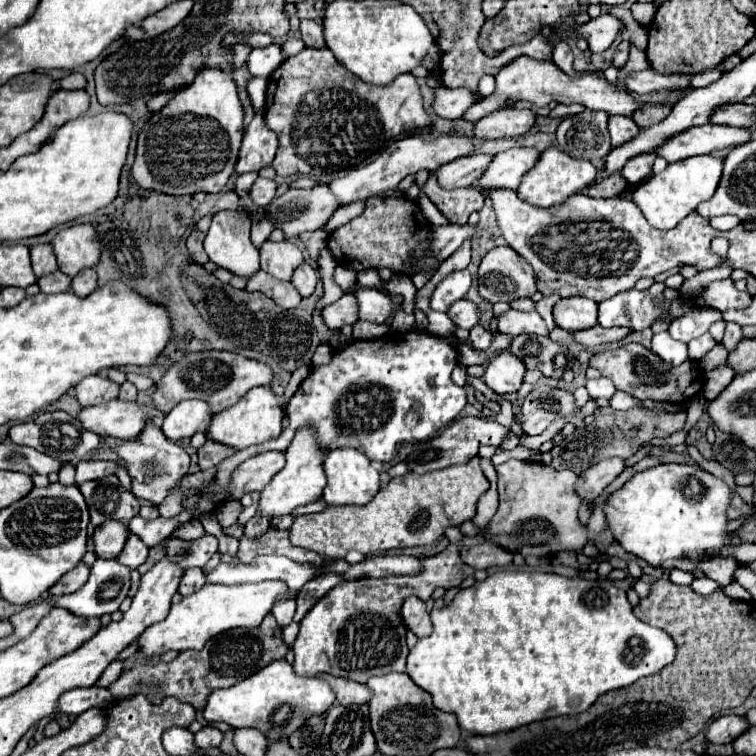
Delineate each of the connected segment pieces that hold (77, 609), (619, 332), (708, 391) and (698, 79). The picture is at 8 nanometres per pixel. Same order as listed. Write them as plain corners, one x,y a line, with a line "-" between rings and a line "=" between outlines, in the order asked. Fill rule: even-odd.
97,559
91,567
91,575
89,581
75,593
71,595
63,595
57,599
57,605
71,611
73,615
79,617
103,617
103,615
111,615
113,611
119,609
121,601
127,597
129,587
131,587
131,577
129,577
129,567
117,563
115,559
=
591,327
587,331
577,331
573,337
577,343
585,345
585,347
595,347
595,345
603,345
603,343
613,343
613,341
621,341
623,337
627,337
631,333
629,327
=
727,363
721,365
721,367
717,367
717,369
713,369
713,371
707,373
707,377
705,377
703,397
705,397
705,399
715,399
721,391
727,389
727,385
733,381
733,377
735,377
735,373
733,373
733,369
731,369
=
711,69
711,71
703,71
699,75
693,75
693,87
707,87
711,83
715,83
721,77
719,69

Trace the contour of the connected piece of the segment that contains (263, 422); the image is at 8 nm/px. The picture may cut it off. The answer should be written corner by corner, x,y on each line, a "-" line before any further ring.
269,385
253,387
233,407
227,407
227,409
223,409
223,411
213,415
213,421
211,421
211,427
209,427
207,435
213,441
219,441
223,445
229,445
229,447
235,447
235,449
243,449
243,447
259,445
259,443
263,443
267,439
279,437
283,417
285,417
283,401
271,391
271,387

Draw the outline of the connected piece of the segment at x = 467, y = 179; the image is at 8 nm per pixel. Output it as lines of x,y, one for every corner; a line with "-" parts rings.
479,153
479,155
469,155
463,159
455,159
447,165
443,165
441,169
435,171
439,185
441,187
467,187
471,183
475,183
479,179
479,175
483,175
483,171
489,167
493,155
487,153

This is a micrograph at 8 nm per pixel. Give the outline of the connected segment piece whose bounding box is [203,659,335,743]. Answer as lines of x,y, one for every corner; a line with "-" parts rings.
283,659
267,665
265,669
251,675
251,679
243,679
231,689
219,689
209,695
207,707
203,709
203,717
209,723
227,723
235,729
253,727
267,735
271,743
287,741
291,733
295,733
311,715
323,715
335,703
335,693
331,685
319,677
299,677
293,667

